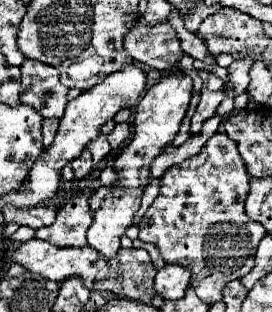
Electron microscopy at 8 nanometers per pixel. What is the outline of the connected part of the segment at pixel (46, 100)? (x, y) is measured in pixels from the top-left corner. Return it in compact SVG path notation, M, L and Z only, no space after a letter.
M26 59L22 71L22 103L32 105L42 117L62 117L66 109L66 93L58 79L58 71L52 65L44 65L34 59Z

